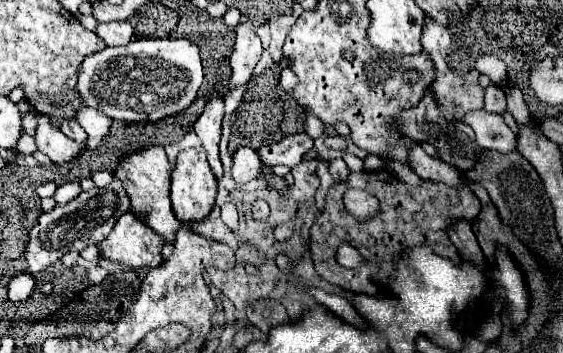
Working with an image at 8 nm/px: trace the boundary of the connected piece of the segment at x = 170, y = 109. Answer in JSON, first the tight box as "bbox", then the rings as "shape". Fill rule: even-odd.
{"bbox":[78,38,202,122],"shape":[[[142,38],[120,48],[104,48],[82,64],[78,92],[86,106],[124,122],[160,122],[184,112],[202,84],[202,58],[188,38]]]}

